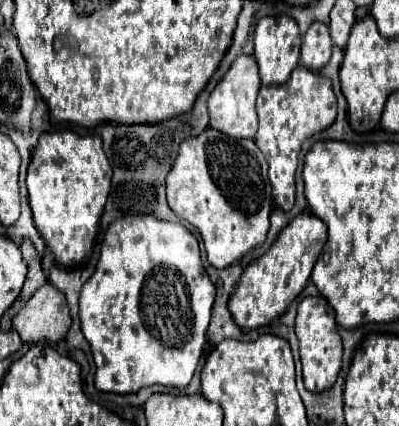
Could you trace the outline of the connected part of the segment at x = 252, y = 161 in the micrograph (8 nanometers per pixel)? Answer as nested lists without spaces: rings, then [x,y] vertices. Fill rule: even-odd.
[[[214,128],[186,138],[166,176],[166,198],[180,220],[198,228],[206,258],[214,268],[238,262],[248,250],[264,242],[270,228],[272,194],[268,166],[264,154],[250,138],[230,138]]]

